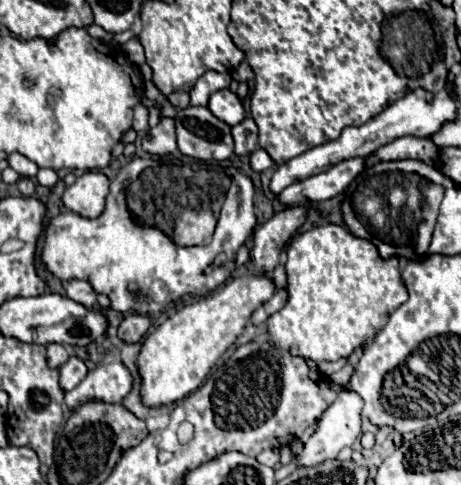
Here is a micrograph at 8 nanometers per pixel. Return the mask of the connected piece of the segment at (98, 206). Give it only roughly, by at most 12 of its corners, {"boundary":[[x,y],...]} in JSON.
{"boundary":[[86,172],[66,188],[68,210],[98,218],[110,180]]}

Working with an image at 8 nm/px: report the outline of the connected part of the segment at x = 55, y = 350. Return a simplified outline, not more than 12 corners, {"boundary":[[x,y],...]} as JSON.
{"boundary":[[48,344],[48,366],[60,368],[68,360],[62,344]]}

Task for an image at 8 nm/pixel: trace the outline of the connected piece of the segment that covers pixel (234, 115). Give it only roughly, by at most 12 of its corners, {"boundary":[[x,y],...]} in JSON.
{"boundary":[[218,90],[210,96],[210,112],[228,126],[240,124],[244,104],[238,94]]}

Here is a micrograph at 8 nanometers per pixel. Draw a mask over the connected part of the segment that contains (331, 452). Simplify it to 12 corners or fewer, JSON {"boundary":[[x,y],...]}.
{"boundary":[[342,390],[298,464],[336,458],[360,436],[362,398]]}

